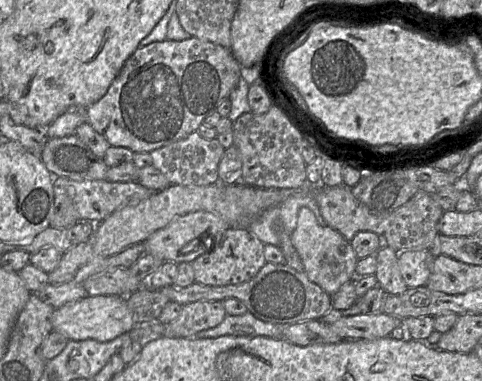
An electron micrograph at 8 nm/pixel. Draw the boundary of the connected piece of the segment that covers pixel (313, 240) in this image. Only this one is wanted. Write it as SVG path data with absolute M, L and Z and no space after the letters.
M300 208L291 241L301 258L303 271L308 279L329 295L332 296L344 283L354 279L358 258L350 241L330 226L319 225L310 209Z

